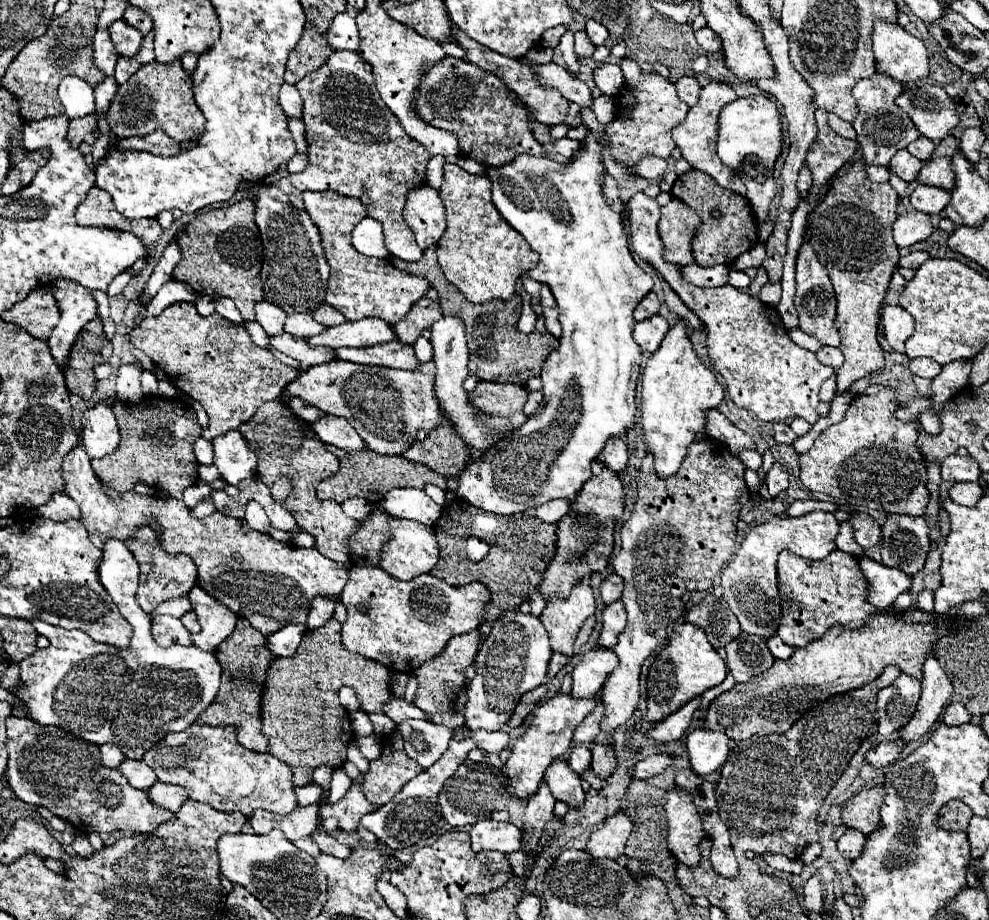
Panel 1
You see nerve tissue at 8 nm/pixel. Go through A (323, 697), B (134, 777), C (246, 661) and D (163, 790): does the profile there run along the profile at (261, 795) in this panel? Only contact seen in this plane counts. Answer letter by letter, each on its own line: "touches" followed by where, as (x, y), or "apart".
A: touches (286, 765)
B: touches (151, 767)
C: touches (235, 734)
D: touches (176, 785)

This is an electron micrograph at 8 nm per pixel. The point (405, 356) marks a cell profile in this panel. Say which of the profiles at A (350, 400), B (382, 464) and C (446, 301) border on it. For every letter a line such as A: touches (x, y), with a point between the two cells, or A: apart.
A: touches (377, 365)
B: apart
C: apart

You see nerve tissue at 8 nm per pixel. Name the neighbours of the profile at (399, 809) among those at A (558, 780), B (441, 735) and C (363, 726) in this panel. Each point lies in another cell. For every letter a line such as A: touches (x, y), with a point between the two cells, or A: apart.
A: apart
B: touches (440, 756)
C: apart

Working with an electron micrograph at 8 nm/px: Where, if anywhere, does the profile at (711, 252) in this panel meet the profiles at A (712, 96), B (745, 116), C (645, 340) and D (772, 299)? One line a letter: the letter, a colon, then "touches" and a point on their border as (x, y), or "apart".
A: touches (718, 182)
B: touches (752, 209)
C: apart
D: apart

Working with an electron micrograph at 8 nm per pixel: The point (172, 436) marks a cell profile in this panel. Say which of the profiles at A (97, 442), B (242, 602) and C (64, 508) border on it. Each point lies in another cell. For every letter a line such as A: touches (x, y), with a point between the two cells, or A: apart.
A: touches (119, 434)
B: touches (94, 470)
C: apart

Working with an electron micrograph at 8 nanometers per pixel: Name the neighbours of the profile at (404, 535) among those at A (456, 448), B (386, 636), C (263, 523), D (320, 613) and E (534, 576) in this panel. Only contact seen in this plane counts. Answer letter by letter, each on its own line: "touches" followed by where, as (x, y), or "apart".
A: apart
B: touches (401, 579)
C: apart
D: apart
E: touches (438, 547)

